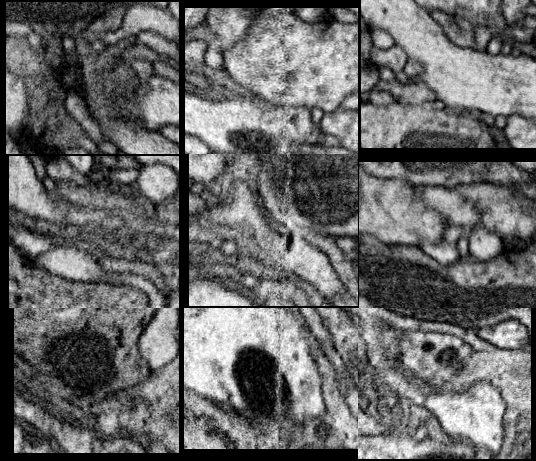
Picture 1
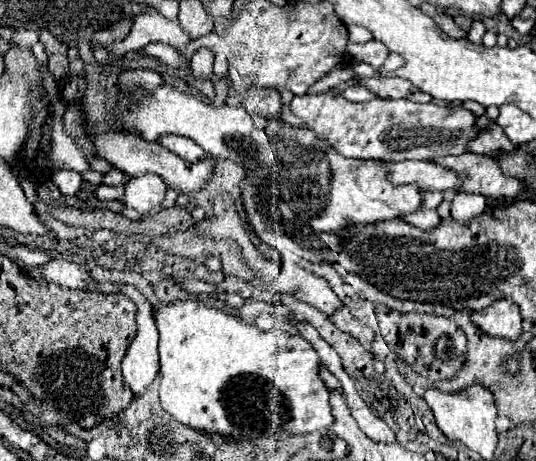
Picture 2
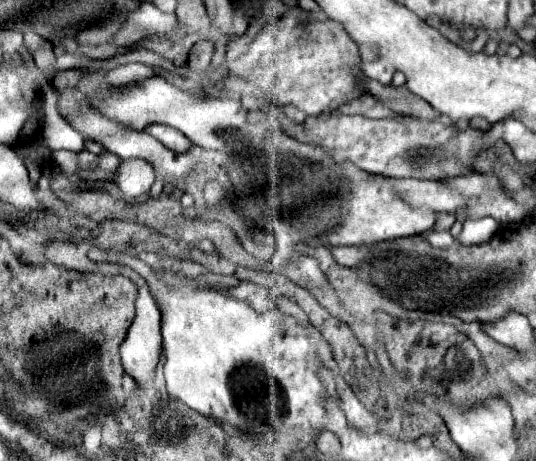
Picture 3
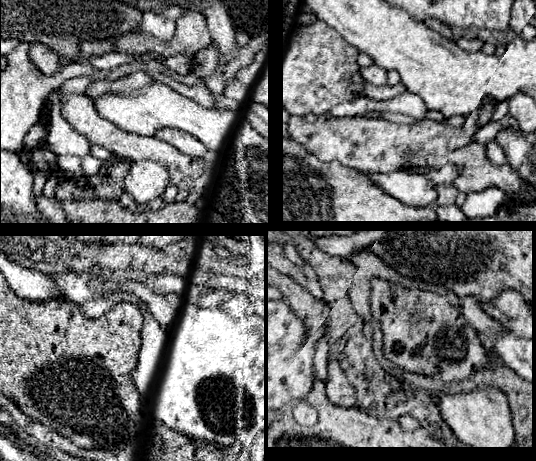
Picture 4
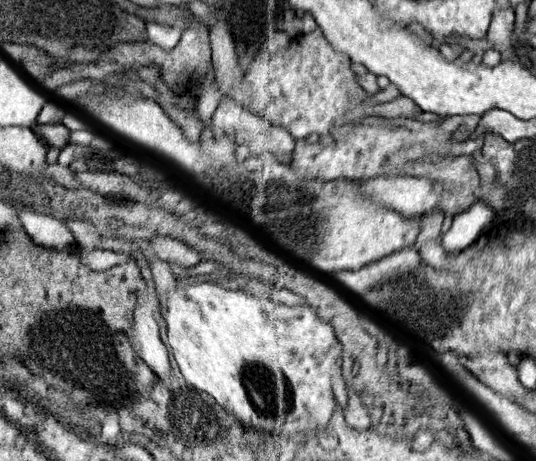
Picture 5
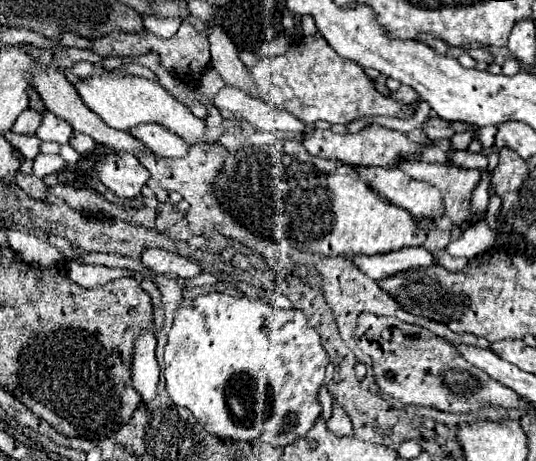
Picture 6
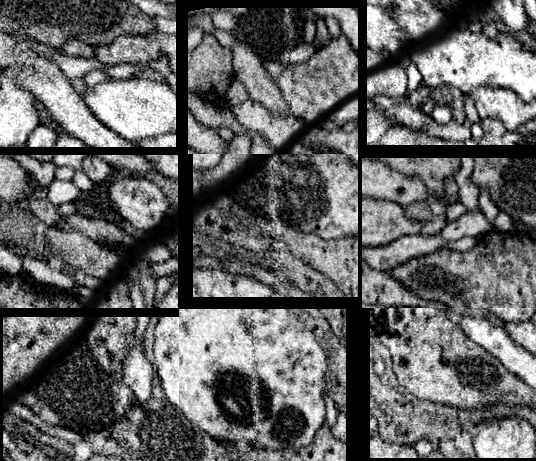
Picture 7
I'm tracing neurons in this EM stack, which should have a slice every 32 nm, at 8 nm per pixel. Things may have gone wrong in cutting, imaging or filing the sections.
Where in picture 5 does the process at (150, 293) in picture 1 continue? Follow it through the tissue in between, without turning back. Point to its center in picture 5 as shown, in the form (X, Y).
(149, 347)

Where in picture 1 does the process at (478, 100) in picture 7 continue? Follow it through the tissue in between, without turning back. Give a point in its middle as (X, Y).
(525, 136)

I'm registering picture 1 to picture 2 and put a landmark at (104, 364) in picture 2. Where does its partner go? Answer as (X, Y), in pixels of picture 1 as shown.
(116, 344)

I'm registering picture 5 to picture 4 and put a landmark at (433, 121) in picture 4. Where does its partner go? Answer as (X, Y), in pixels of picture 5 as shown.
(431, 121)

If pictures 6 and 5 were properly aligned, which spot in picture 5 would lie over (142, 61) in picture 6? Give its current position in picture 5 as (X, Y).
(143, 76)

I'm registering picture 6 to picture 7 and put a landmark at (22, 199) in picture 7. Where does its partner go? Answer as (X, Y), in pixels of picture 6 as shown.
(7, 175)

